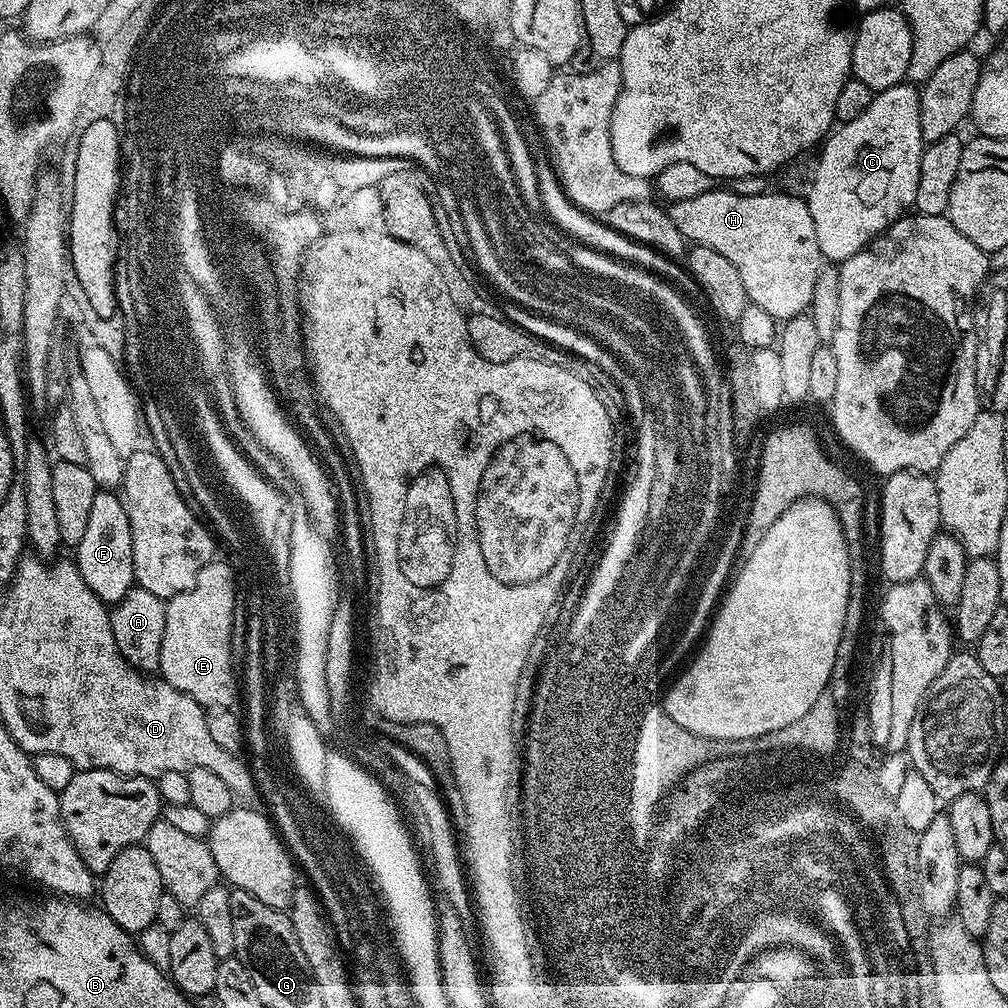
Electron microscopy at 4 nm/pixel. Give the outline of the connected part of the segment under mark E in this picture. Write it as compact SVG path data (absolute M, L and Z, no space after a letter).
M213 558L198 574L198 582L165 603L166 630L162 638L159 675L176 690L182 690L204 709L233 707L237 673L232 673L234 654L232 619L236 616L236 579L238 573L221 558Z

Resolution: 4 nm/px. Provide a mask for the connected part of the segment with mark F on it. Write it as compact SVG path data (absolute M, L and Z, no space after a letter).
M98 490L94 494L94 503L90 505L90 519L82 542L74 545L74 563L77 570L86 578L86 584L98 594L98 598L111 606L116 604L133 587L134 550L130 534L130 518L126 514L123 499L115 491Z

